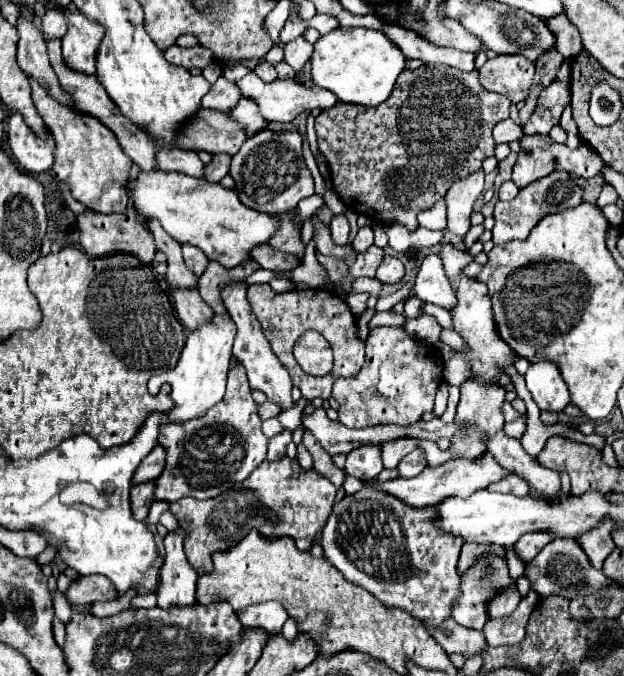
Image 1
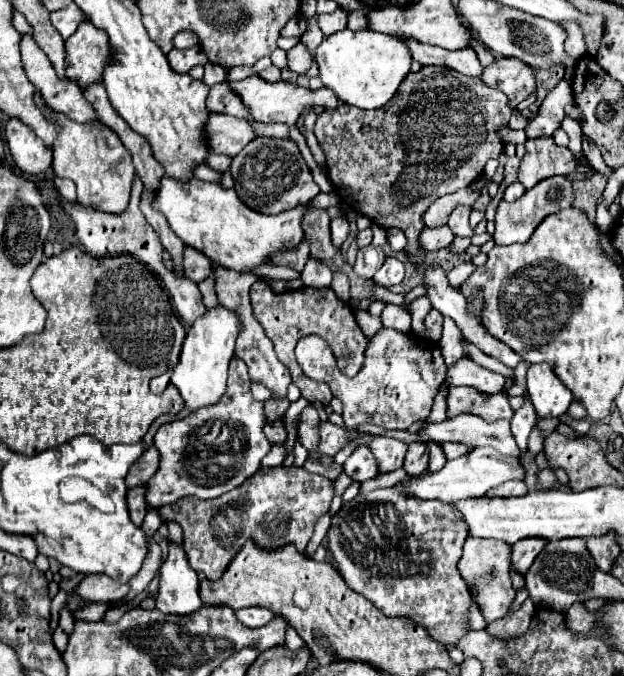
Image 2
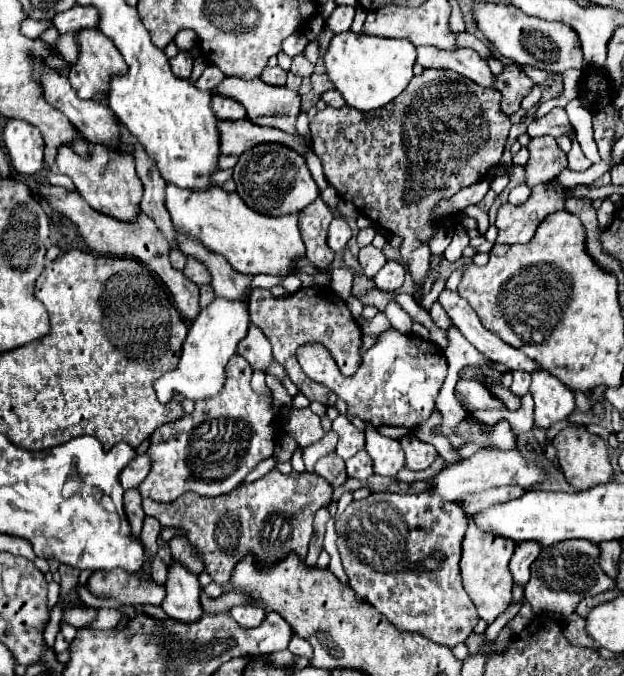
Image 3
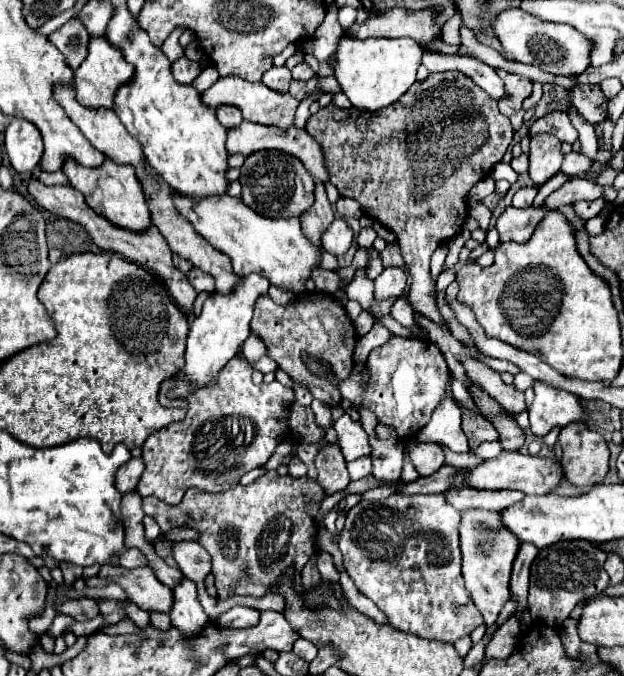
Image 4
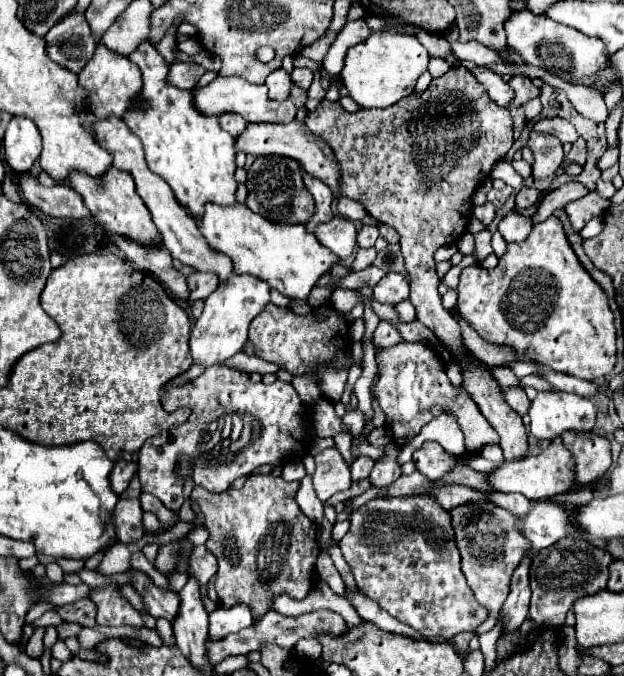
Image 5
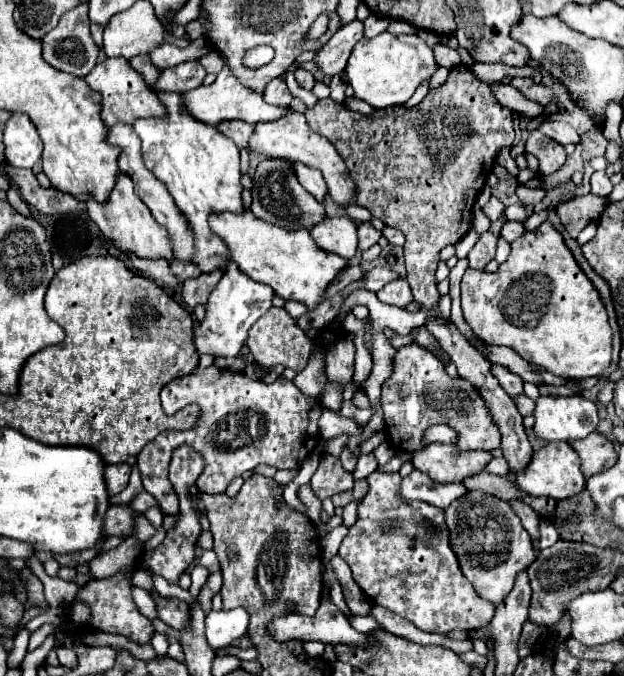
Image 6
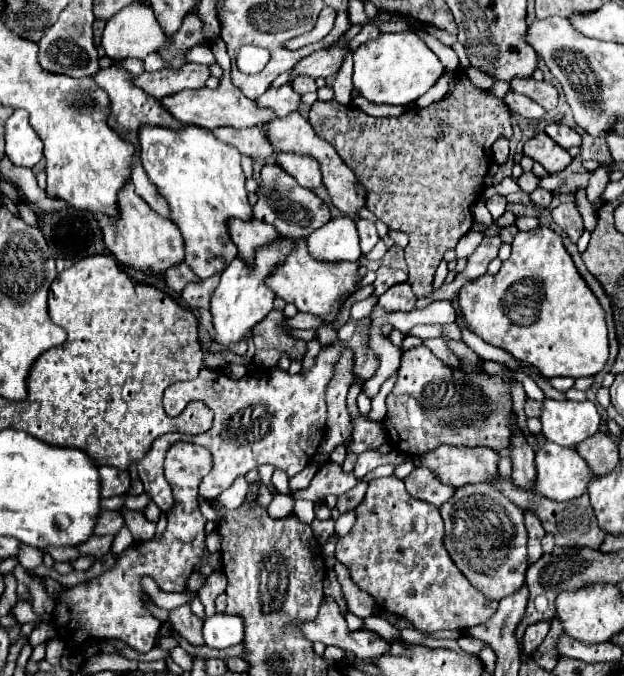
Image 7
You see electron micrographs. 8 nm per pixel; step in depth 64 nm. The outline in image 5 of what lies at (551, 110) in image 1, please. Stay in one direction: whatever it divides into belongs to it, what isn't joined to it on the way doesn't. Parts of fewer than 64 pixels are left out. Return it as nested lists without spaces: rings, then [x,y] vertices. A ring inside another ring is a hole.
[[[550,118],[550,120],[540,120],[536,126],[534,126],[536,132],[550,132],[554,136],[558,136],[558,140],[562,144],[566,142],[576,142],[578,140],[578,134],[574,130],[574,126],[564,120],[564,118]]]

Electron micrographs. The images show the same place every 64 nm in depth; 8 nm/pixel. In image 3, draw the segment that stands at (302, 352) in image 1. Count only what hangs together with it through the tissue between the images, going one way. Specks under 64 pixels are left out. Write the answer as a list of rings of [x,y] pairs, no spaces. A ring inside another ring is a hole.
[[[386,330],[384,334],[380,334],[378,344],[364,354],[358,372],[350,378],[342,376],[328,350],[324,350],[324,346],[320,344],[306,344],[298,350],[296,356],[302,370],[310,378],[328,386],[338,394],[338,398],[348,402],[348,418],[358,416],[372,422],[376,428],[388,424],[414,430],[416,426],[420,426],[426,418],[430,418],[448,372],[446,358],[436,344],[418,336],[402,334],[398,330]],[[414,378],[422,378],[422,396],[414,390]]]

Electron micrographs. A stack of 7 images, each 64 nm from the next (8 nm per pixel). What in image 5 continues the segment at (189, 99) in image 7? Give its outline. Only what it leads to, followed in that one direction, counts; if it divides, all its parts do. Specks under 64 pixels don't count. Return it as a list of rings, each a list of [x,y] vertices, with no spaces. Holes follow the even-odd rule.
[[[216,76],[212,84],[204,86],[204,88],[196,88],[192,94],[194,94],[194,106],[198,108],[200,114],[206,114],[206,116],[222,116],[226,112],[232,112],[232,114],[240,114],[242,118],[246,118],[250,124],[254,122],[290,122],[294,116],[296,116],[296,106],[290,102],[290,100],[284,100],[284,102],[276,102],[276,100],[270,100],[266,96],[266,86],[258,86],[258,84],[250,84],[238,76]]]

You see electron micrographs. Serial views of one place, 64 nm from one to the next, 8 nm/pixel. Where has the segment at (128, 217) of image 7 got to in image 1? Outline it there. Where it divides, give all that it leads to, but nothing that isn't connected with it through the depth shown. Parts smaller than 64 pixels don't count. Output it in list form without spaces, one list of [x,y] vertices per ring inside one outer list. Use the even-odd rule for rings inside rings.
[[[30,80],[30,84],[34,106],[38,108],[56,142],[52,176],[58,182],[66,182],[72,190],[72,196],[86,208],[102,214],[124,212],[128,204],[126,186],[132,160],[122,152],[114,132],[90,114],[76,114],[74,110],[68,110],[68,106],[60,106],[36,80]]]

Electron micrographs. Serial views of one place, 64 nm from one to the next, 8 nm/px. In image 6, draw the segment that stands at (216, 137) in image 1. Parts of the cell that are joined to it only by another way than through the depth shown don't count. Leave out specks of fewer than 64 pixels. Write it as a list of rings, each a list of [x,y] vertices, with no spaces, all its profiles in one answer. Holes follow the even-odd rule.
[[[290,110],[284,118],[274,120],[274,122],[264,122],[264,124],[256,124],[256,132],[250,138],[250,152],[260,152],[268,158],[286,158],[286,160],[300,160],[306,162],[308,166],[314,166],[322,172],[326,186],[328,186],[328,194],[334,200],[334,204],[338,204],[340,208],[346,208],[354,202],[354,182],[350,178],[350,172],[346,170],[346,164],[342,162],[340,154],[334,150],[334,146],[318,136],[306,122],[304,114]]]

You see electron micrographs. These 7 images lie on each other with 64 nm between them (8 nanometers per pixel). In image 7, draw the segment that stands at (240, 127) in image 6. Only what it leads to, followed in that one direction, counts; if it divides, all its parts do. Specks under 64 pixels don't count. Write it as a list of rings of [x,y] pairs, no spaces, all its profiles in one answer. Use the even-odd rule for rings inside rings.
[[[252,126],[252,128],[218,128],[218,130],[214,130],[214,136],[218,136],[218,140],[238,148],[240,154],[250,156],[252,160],[264,162],[270,156],[274,156],[272,144],[264,138],[264,134],[258,126]]]

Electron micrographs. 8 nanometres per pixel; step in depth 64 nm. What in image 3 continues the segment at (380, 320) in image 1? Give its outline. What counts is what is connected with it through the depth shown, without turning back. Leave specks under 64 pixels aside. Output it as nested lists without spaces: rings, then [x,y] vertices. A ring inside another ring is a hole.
[[[390,302],[386,306],[386,316],[392,322],[392,326],[396,330],[400,330],[402,334],[410,334],[412,332],[412,318],[410,318],[410,314],[404,308],[400,308],[394,302]]]

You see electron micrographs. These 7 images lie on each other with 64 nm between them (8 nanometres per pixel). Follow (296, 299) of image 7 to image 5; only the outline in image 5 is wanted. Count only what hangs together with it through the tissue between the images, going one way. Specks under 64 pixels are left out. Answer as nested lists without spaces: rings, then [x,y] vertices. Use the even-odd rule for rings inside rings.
[[[206,204],[206,214],[198,222],[204,238],[214,246],[218,252],[230,256],[234,262],[234,272],[238,274],[252,274],[260,280],[266,280],[270,288],[278,290],[288,298],[302,298],[306,300],[312,288],[318,284],[320,276],[330,272],[334,264],[340,262],[336,254],[320,246],[314,234],[310,234],[300,224],[274,224],[266,218],[254,214],[244,204],[234,206],[216,206]]]

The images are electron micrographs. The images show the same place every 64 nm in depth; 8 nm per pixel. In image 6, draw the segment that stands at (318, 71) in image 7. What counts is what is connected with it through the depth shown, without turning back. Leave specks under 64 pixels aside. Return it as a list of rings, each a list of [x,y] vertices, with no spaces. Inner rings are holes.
[[[354,20],[346,26],[342,26],[334,38],[328,40],[328,44],[324,48],[320,48],[314,56],[314,64],[326,74],[326,76],[336,76],[346,68],[348,56],[354,48],[354,44],[362,38],[364,32],[364,24],[360,20]]]

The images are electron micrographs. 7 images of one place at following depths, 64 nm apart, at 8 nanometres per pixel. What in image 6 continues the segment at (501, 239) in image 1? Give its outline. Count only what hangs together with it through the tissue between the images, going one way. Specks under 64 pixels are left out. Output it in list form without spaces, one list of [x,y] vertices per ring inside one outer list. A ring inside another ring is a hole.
[[[504,222],[502,226],[502,238],[506,242],[514,242],[524,234],[524,224],[522,222]]]

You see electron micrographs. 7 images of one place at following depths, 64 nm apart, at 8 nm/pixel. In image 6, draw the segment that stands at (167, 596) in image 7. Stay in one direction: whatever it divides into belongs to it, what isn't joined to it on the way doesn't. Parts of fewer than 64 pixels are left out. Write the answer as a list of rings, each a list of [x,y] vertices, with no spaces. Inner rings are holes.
[[[138,569],[132,573],[132,584],[151,592],[156,591],[153,586],[152,578],[143,570]]]

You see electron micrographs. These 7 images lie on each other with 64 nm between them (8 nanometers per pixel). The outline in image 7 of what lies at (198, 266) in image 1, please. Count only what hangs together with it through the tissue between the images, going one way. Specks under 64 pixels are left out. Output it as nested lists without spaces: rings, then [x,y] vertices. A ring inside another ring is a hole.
[[[214,274],[206,280],[200,280],[196,284],[188,284],[182,292],[182,300],[190,306],[190,308],[210,308],[210,298],[212,298],[212,292],[216,290],[220,282],[220,274]]]

